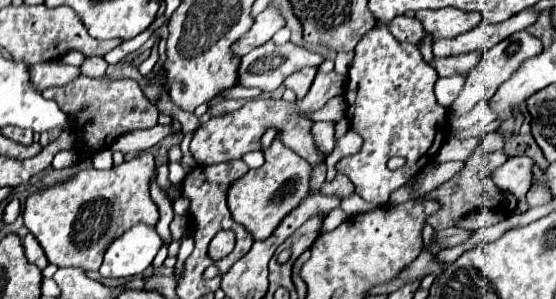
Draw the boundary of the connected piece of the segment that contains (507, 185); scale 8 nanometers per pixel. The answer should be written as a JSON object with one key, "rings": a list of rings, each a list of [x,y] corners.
{"rings":[[[518,155],[518,157],[510,157],[502,167],[498,167],[490,179],[502,187],[502,191],[508,191],[512,195],[518,197],[517,207],[512,211],[511,215],[521,214],[530,207],[526,202],[525,195],[530,189],[530,183],[534,179],[534,161],[526,155]]]}

